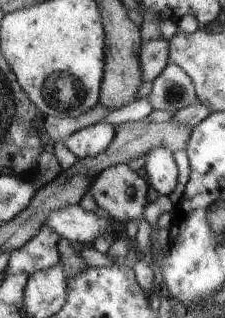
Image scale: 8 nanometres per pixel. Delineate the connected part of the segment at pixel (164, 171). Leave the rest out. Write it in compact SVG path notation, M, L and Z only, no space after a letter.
M163 146L145 154L145 179L160 195L169 196L177 185L178 168L173 154L170 149Z

